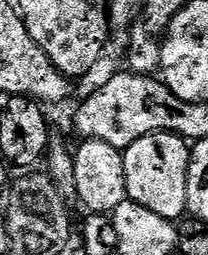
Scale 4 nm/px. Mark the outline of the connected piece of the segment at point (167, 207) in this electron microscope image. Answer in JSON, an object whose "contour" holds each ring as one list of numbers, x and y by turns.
{"contour":[[155,132,135,140,123,152,125,197,164,218,181,220,187,214,187,172,189,171,190,143,178,134]]}

